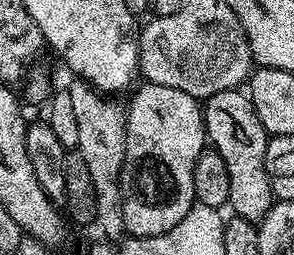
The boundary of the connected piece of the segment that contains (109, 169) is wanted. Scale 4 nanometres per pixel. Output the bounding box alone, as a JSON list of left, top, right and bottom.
[68,80,126,239]

